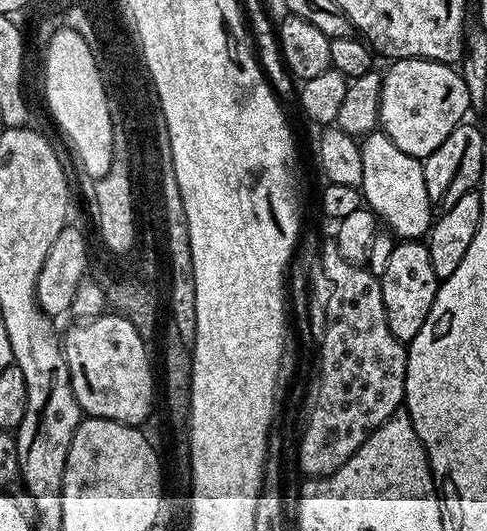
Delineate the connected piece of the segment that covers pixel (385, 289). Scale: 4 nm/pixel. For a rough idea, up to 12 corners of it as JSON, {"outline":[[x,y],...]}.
{"outline":[[395,242],[380,282],[388,329],[409,345],[440,280],[429,246]]}

